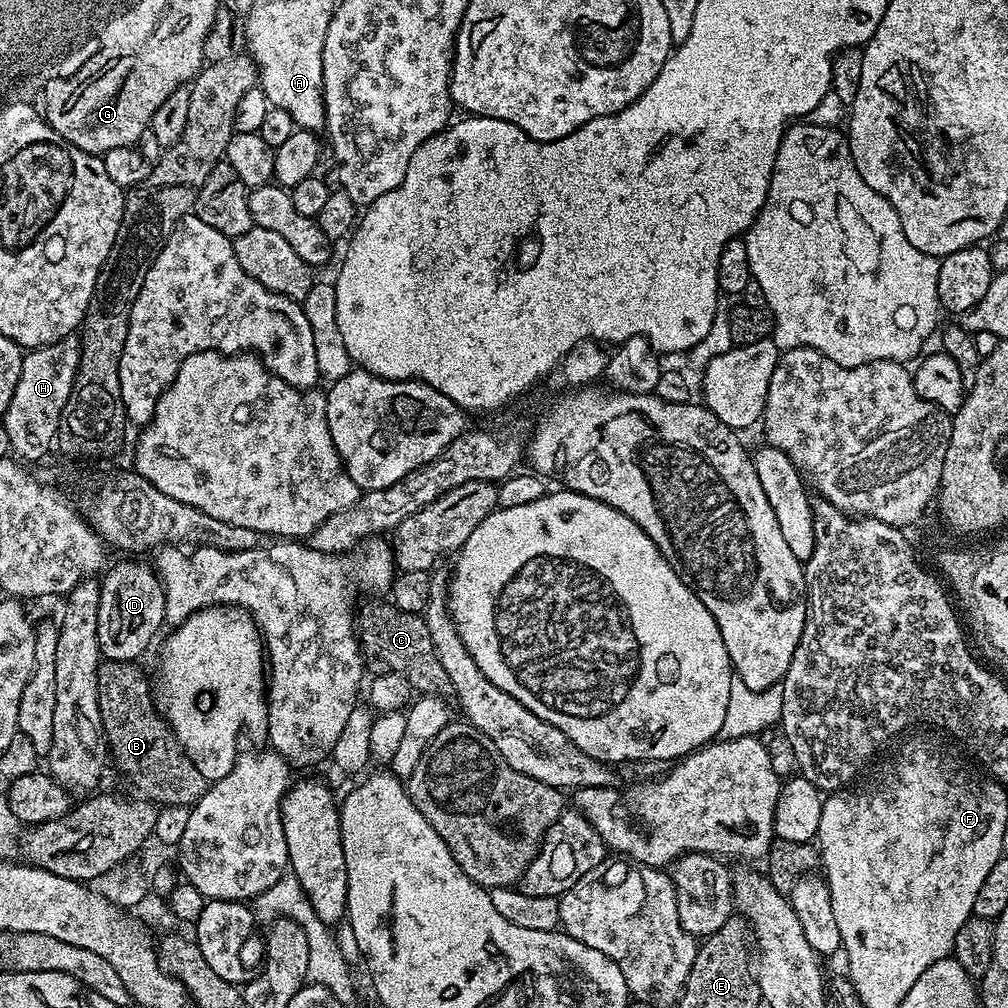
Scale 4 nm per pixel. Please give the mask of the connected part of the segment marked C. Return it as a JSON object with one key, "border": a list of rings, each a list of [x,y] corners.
{"border":[[[392,602],[368,603],[372,604],[365,608],[363,605],[358,612],[358,639],[365,669],[376,676],[384,676],[389,671],[397,672],[404,676],[416,694],[435,696],[451,693],[452,683],[442,662],[438,662],[432,635],[423,615],[401,612]]]}

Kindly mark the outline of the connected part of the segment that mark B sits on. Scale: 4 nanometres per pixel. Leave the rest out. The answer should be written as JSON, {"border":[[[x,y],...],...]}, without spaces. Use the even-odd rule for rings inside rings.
{"border":[[[104,660],[97,670],[98,710],[101,714],[106,751],[115,771],[117,768],[137,788],[136,792],[145,800],[165,808],[180,806],[191,809],[192,805],[199,802],[202,794],[209,788],[210,781],[190,763],[183,748],[172,748],[172,752],[168,752],[168,744],[160,744],[160,724],[156,724],[156,719],[160,714],[154,705],[154,688],[152,692],[140,666],[139,663],[131,660]]]}

